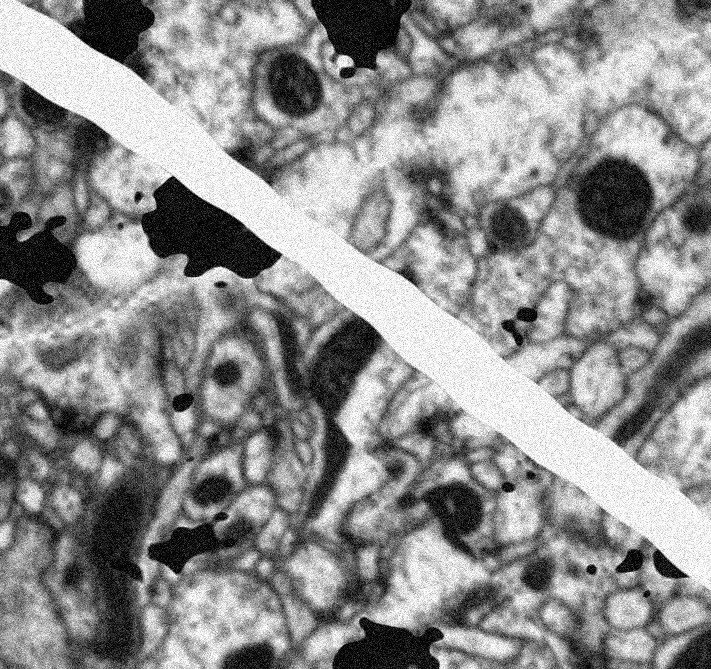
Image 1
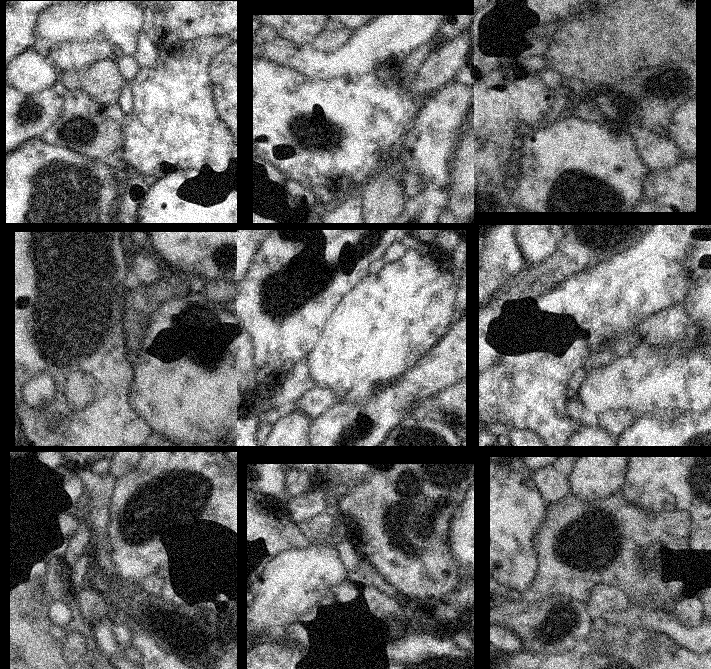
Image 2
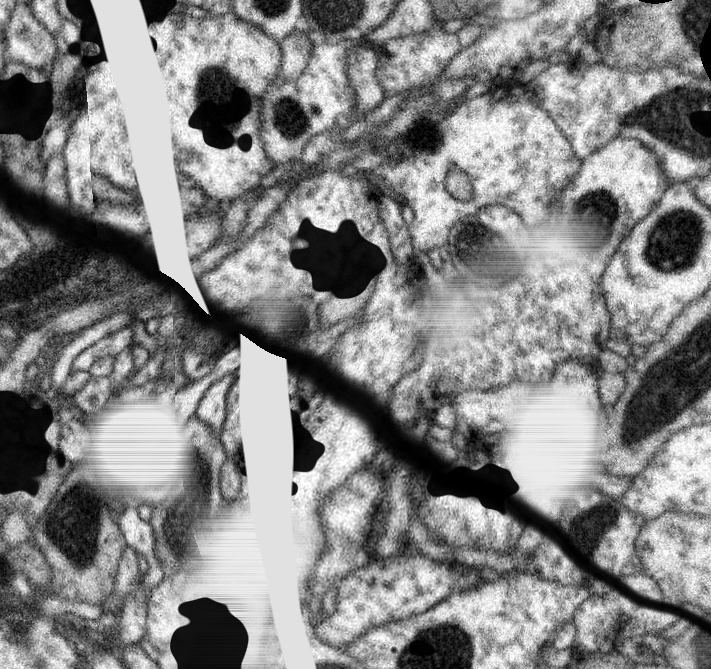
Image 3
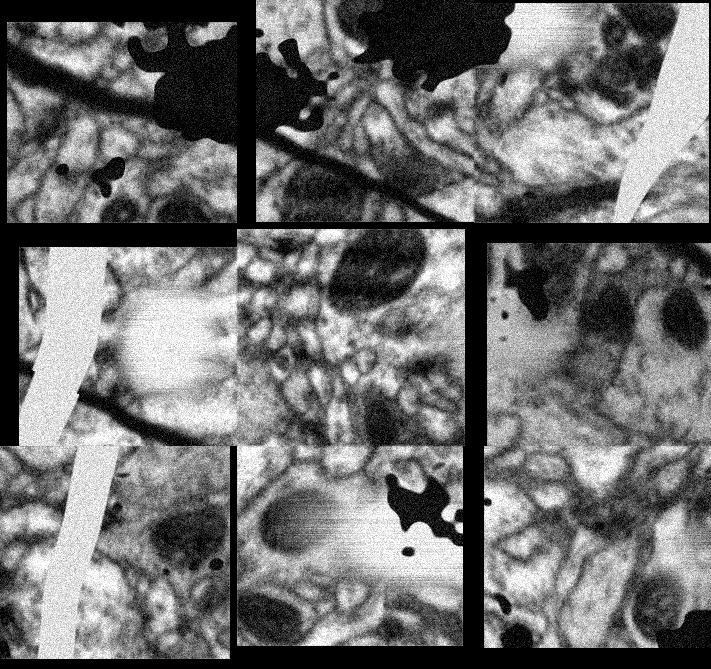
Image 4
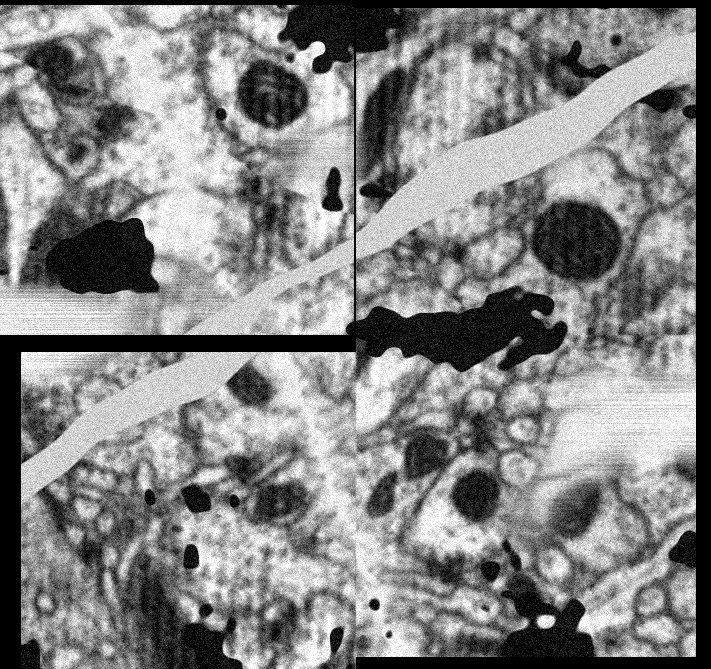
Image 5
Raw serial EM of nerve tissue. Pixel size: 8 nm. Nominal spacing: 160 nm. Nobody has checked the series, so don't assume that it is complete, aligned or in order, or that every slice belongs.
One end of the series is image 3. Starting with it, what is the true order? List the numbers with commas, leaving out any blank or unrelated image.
3, 1, 5, 2, 4

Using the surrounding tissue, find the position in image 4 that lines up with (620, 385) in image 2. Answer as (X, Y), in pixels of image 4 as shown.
(156, 411)

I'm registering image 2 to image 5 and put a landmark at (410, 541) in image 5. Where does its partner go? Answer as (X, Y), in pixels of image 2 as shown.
(432, 562)

